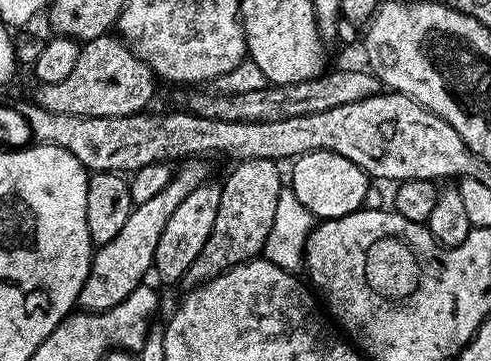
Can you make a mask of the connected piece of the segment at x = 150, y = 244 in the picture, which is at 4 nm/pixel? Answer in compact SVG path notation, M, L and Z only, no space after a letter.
M187 159L182 162L180 169L174 170L171 182L157 195L147 202L134 206L125 219L125 227L120 233L109 239L109 243L98 246L91 258L91 270L79 292L78 304L84 310L100 313L106 309L117 307L117 303L124 301L139 285L144 284L143 277L152 272L157 251L157 239L161 239L161 231L165 231L165 223L169 223L169 215L177 211L181 199L189 195L199 185L208 180L208 162L203 159Z

